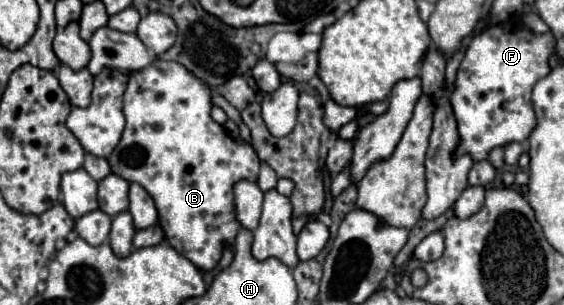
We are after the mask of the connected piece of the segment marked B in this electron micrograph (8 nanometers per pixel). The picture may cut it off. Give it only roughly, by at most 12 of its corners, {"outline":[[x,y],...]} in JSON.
{"outline":[[177,61],[129,77],[111,171],[201,271],[259,157]]}

